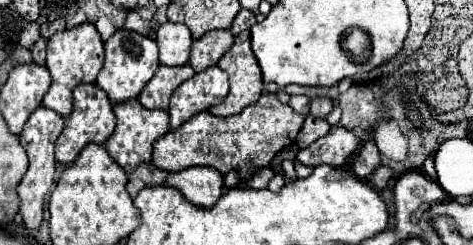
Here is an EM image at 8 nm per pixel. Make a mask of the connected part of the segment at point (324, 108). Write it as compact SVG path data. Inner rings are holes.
M316 97L316 99L310 101L310 115L312 117L324 119L332 109L334 109L334 103L330 99L326 99L326 97Z

